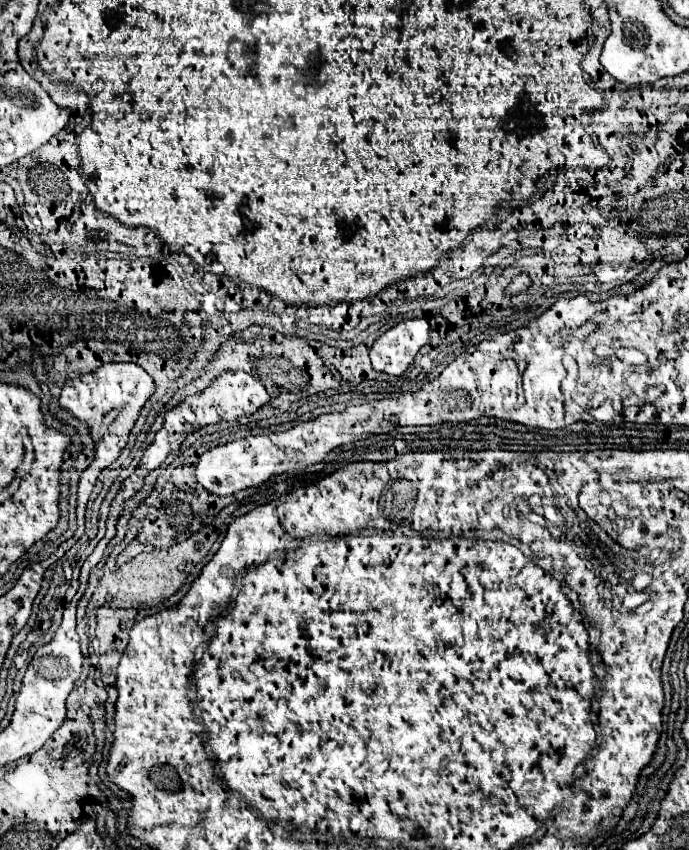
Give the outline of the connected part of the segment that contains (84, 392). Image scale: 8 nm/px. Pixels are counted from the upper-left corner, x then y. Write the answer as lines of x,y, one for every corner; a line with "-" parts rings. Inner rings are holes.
108,362
94,372
78,374
62,382
62,392
58,398
60,406
90,428
90,436
94,440
94,460
90,466
92,470
98,472
110,466
120,456
120,450
126,446
138,412
152,392
152,378
132,362

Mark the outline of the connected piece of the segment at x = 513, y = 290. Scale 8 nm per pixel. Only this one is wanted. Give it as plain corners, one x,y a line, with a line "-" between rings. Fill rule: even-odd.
520,272
518,276
512,278
512,282
506,286
506,294
508,296
518,296
522,292
526,292
532,286
532,278
526,272

